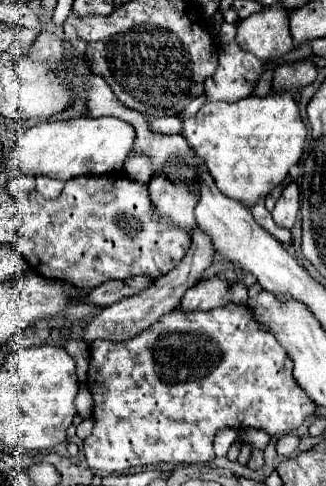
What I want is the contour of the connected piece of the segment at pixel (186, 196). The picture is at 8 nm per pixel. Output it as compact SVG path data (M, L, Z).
M164 167L150 179L148 191L150 191L150 199L154 207L158 209L158 213L170 217L176 225L192 233L192 227L196 225L196 219L194 219L194 207L198 203L196 189L172 183Z

